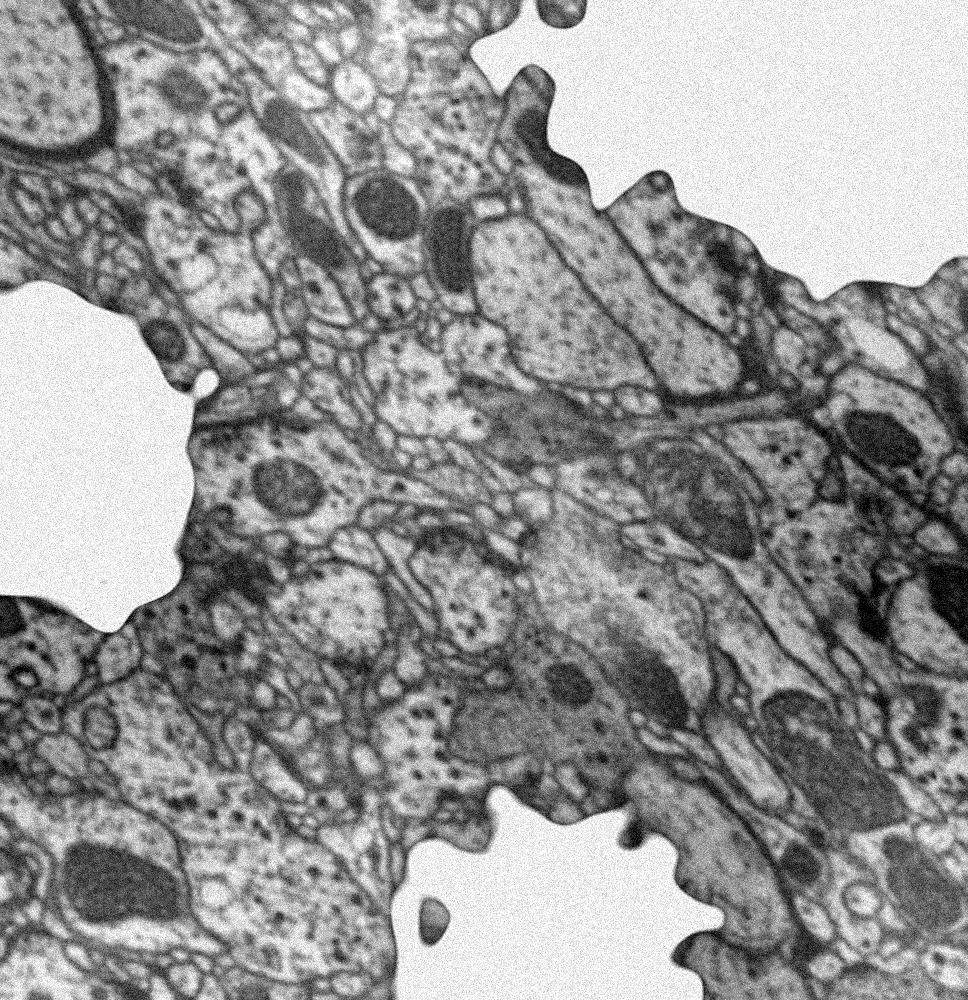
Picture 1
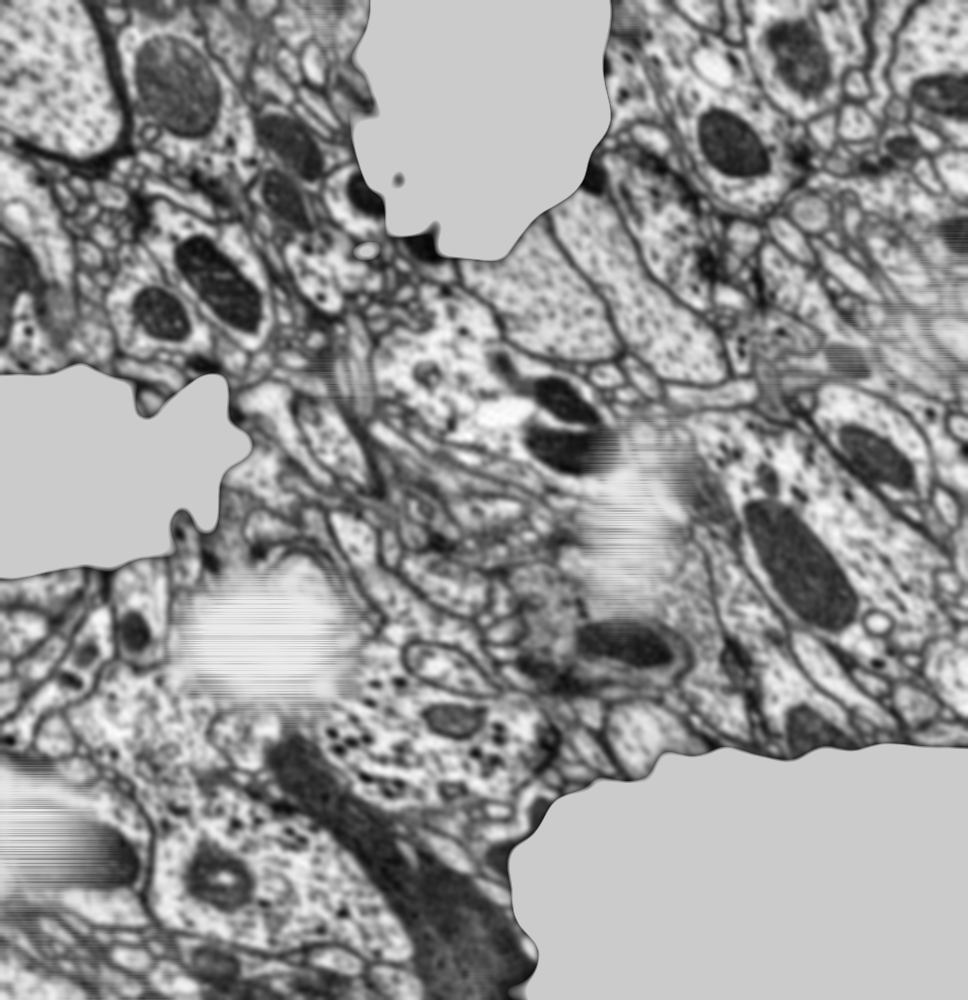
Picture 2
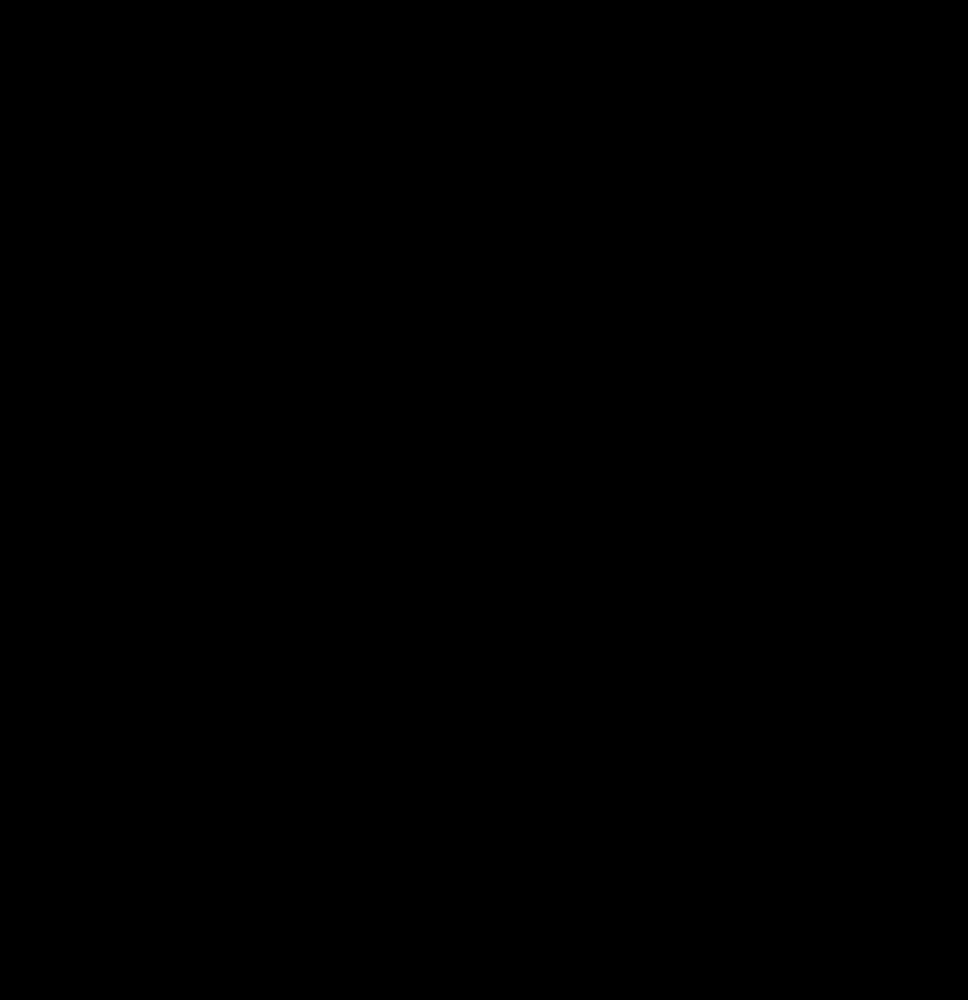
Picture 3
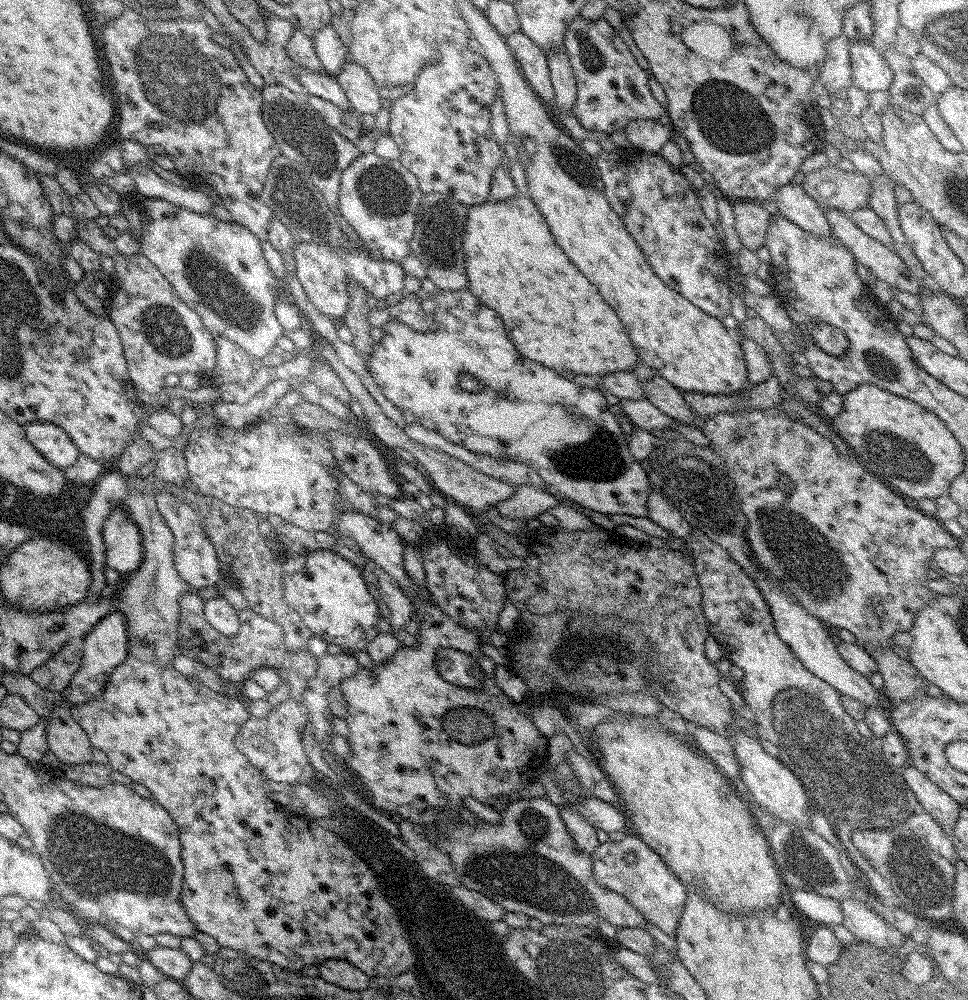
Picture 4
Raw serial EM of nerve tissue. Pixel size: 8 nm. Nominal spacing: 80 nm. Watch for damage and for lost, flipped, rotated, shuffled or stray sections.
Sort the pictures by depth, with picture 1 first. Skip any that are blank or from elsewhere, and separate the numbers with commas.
1, 4, 2

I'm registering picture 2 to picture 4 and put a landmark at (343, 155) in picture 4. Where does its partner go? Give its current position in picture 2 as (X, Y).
(326, 160)

